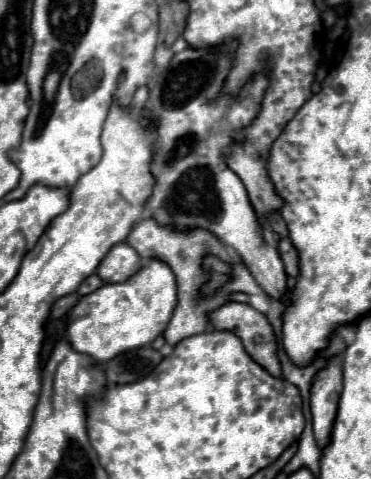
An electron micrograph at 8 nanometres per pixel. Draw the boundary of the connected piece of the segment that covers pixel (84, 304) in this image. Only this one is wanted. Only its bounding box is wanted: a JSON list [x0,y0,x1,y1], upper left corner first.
[66,259,176,361]

